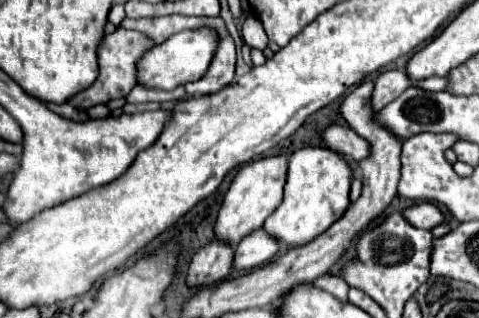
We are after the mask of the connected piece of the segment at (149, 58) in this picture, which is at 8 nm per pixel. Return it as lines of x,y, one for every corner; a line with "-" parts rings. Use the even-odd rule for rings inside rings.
198,27
182,33
174,33
164,43
150,49
138,63
138,83
144,83
148,87
170,91
178,85
198,81
208,71
208,65
216,53
218,47
218,33
210,27

